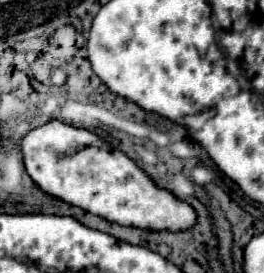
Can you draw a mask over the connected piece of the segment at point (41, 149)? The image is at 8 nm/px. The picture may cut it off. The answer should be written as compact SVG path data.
M50 119L48 123L28 131L20 141L26 173L32 177L32 181L44 193L54 195L70 205L76 205L88 213L94 213L94 215L104 217L118 225L138 227L138 229L146 229L146 231L178 233L178 231L192 229L198 223L198 213L188 203L180 201L170 191L158 187L126 153L122 153L120 149L114 149L114 147L104 147L104 143L88 147L88 137L96 137L96 135L88 129L78 129L78 127L72 127L58 119Z

